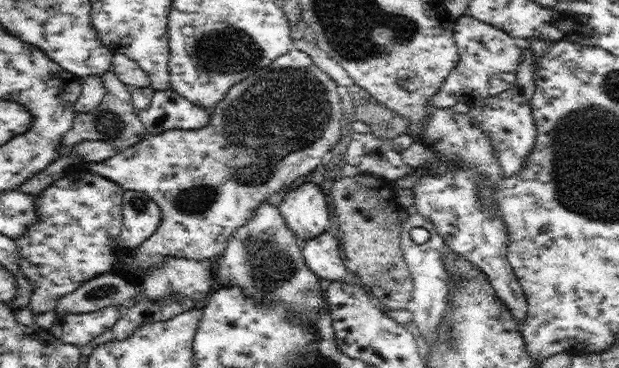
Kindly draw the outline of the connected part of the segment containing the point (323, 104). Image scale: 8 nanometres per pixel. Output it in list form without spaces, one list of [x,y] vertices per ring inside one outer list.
[[[295,47],[291,48],[287,54],[280,56],[275,62],[269,64],[267,68],[261,68],[254,74],[248,76],[238,84],[234,84],[230,90],[226,93],[226,96],[218,102],[218,104],[210,111],[210,120],[202,128],[196,130],[190,129],[168,129],[157,135],[146,136],[146,139],[134,143],[132,147],[126,147],[122,150],[118,150],[117,153],[110,157],[106,161],[86,161],[80,163],[80,167],[90,170],[93,174],[99,174],[106,179],[115,182],[118,186],[126,190],[138,190],[144,192],[150,197],[161,210],[161,220],[156,232],[150,238],[147,238],[138,248],[134,249],[134,268],[132,269],[152,269],[154,265],[162,263],[164,259],[168,259],[168,256],[182,257],[188,260],[204,260],[208,259],[215,263],[215,268],[212,270],[214,274],[217,272],[216,261],[219,256],[224,252],[228,240],[232,238],[236,228],[240,228],[250,222],[250,218],[254,216],[254,212],[258,210],[258,206],[262,202],[266,202],[268,197],[273,194],[280,193],[283,189],[287,188],[289,184],[292,184],[294,180],[302,178],[302,176],[308,176],[311,172],[314,172],[321,163],[324,163],[328,158],[330,150],[334,148],[334,145],[340,140],[342,135],[344,124],[342,122],[343,116],[343,104],[341,103],[340,96],[337,92],[337,82],[330,78],[330,75],[326,74],[323,70],[320,70],[314,62],[310,59],[310,56],[306,52],[301,52]]]

